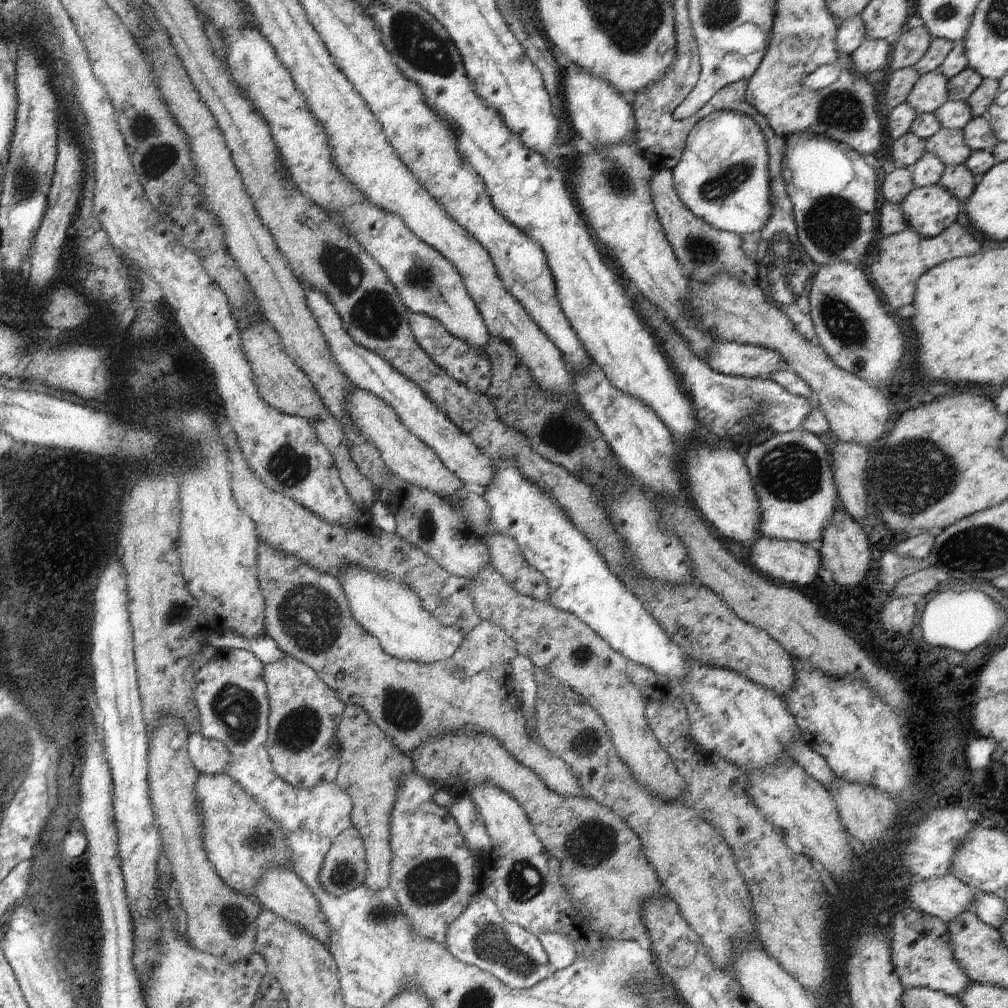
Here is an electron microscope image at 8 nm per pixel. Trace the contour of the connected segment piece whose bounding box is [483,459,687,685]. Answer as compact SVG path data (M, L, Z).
M496 459L493 460L493 467L495 477L483 494L491 510L492 526L499 533L515 538L524 558L545 576L550 587L550 604L575 614L628 660L635 660L638 665L646 665L650 670L668 677L669 685L678 684L687 673L684 650L671 639L659 622L646 612L643 604L624 586L620 578L608 568L596 547L570 522L552 497L543 493L538 485L525 479L513 461Z

